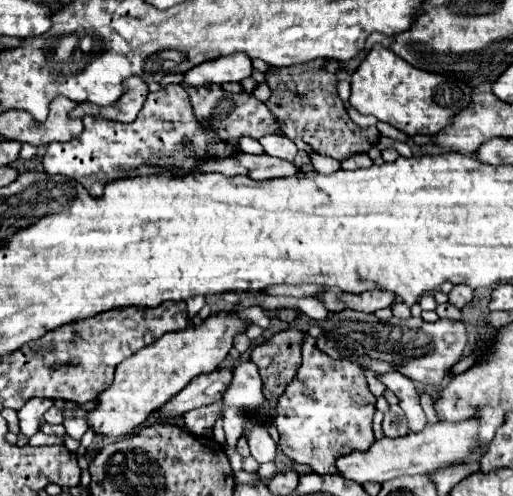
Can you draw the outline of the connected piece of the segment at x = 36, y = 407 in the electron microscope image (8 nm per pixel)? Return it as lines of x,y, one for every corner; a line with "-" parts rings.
31,398
27,404
17,412
19,414
19,428
21,434
31,438
39,432
39,426
43,422
43,414
53,406
53,400
49,398

